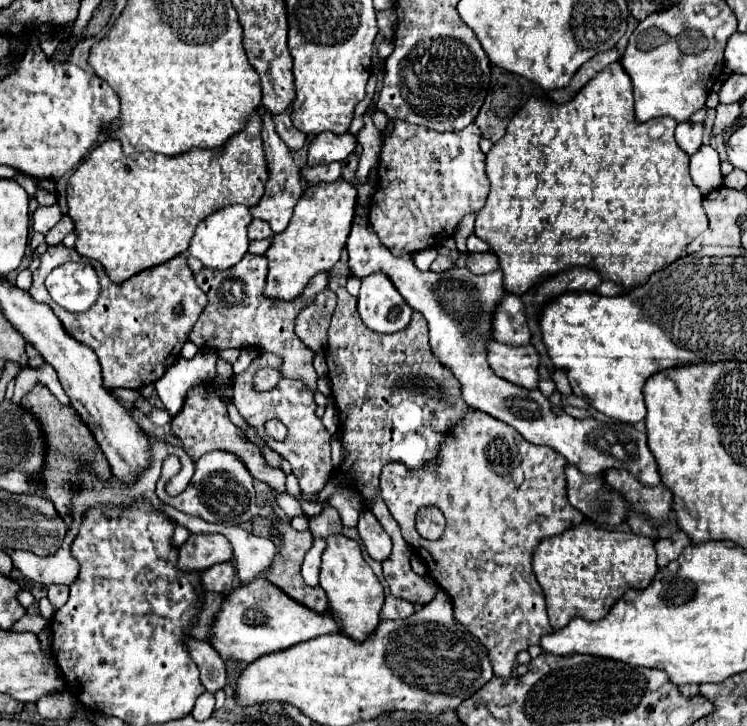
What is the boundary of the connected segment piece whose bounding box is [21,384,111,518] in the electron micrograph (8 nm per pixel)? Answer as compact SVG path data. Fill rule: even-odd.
M35 386L23 400L21 406L27 408L37 416L41 422L43 434L47 438L47 462L45 462L45 486L47 486L47 498L55 504L57 512L61 518L67 518L71 514L71 498L73 498L73 480L77 480L77 472L81 466L91 468L91 472L99 480L109 480L111 478L111 468L109 462L105 460L101 448L97 446L91 430L87 424L77 416L77 412L69 406L61 406L59 400L45 388L45 386Z

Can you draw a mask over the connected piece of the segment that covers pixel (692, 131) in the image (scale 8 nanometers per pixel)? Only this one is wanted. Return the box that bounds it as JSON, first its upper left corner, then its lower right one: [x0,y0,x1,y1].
[675,122,703,156]

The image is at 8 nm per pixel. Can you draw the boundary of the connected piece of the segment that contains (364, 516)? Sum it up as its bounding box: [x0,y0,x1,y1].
[357,510,392,562]

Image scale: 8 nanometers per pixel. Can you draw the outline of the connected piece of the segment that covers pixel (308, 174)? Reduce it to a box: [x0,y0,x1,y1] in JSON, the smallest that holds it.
[301,162,341,184]

